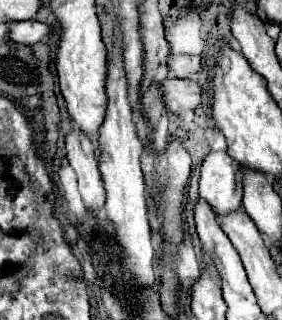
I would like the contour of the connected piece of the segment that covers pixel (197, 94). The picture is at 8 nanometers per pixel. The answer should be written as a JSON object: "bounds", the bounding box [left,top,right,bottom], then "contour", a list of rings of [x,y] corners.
{"bounds":[162,79,202,113],"contour":[[[166,79],[162,83],[162,93],[168,109],[172,113],[180,109],[198,109],[202,105],[202,87],[196,81],[186,79]]]}

